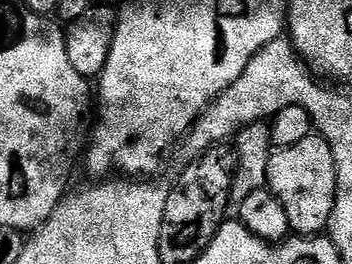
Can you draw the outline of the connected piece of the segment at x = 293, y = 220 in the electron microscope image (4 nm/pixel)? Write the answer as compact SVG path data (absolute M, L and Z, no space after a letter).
M319 136L301 140L285 150L277 149L268 165L267 189L286 208L286 220L296 236L320 236L327 231L336 199L336 161L332 145Z

